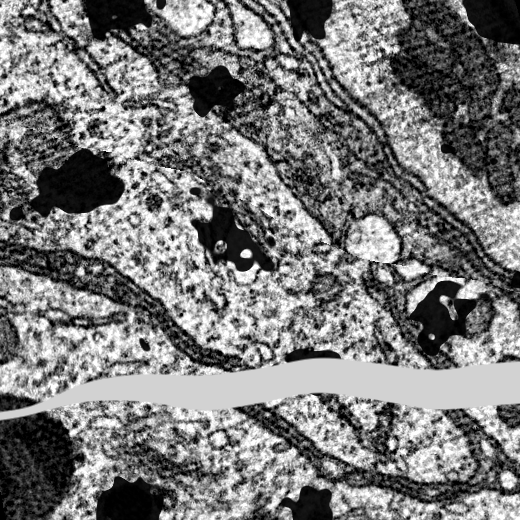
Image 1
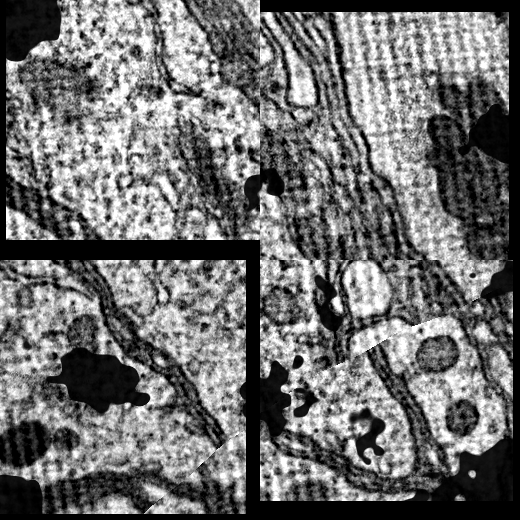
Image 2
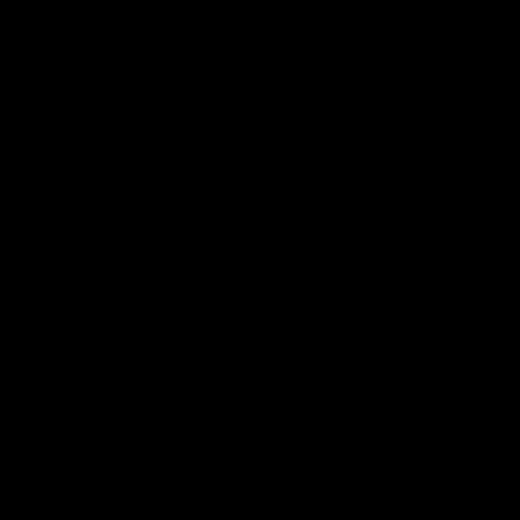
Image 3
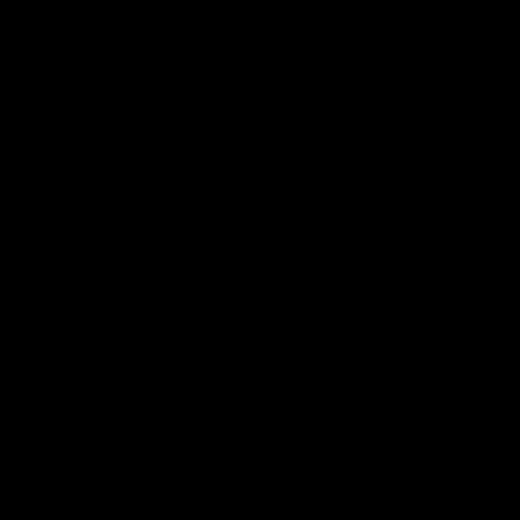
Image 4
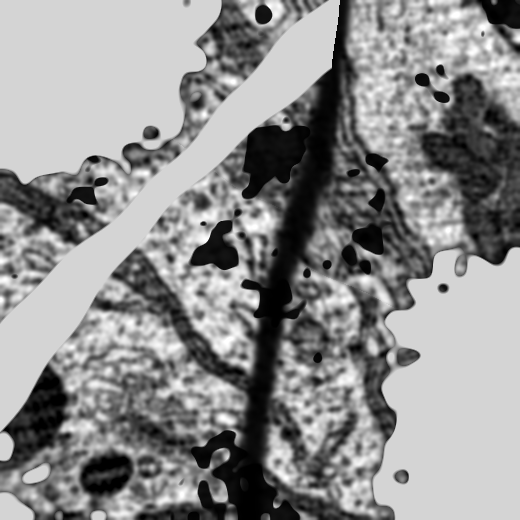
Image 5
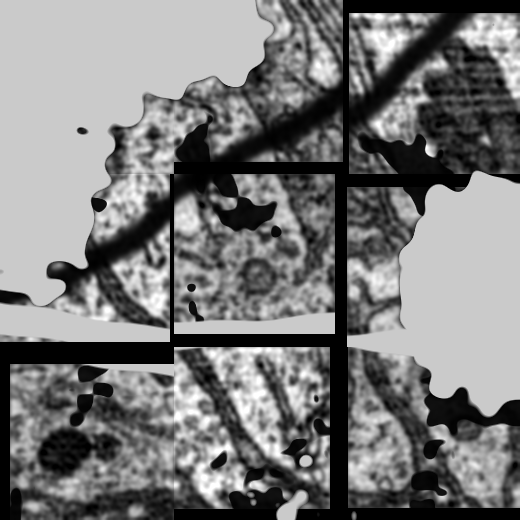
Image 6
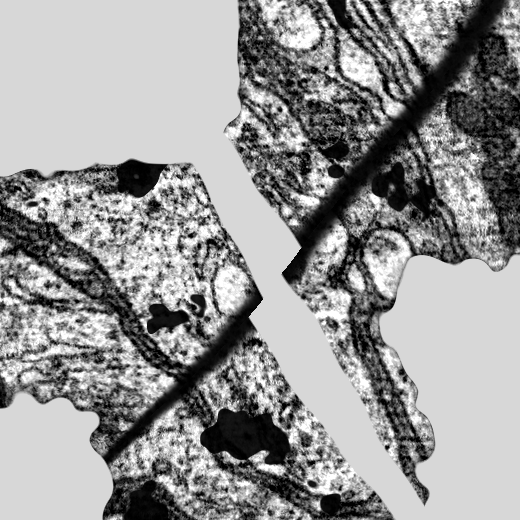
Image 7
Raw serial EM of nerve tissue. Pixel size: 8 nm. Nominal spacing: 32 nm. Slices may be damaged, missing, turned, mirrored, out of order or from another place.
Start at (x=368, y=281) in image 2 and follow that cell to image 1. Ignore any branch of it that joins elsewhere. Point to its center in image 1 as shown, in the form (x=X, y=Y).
(x=371, y=239)

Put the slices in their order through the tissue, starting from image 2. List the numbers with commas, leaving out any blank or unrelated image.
2, 6, 1, 5, 7

